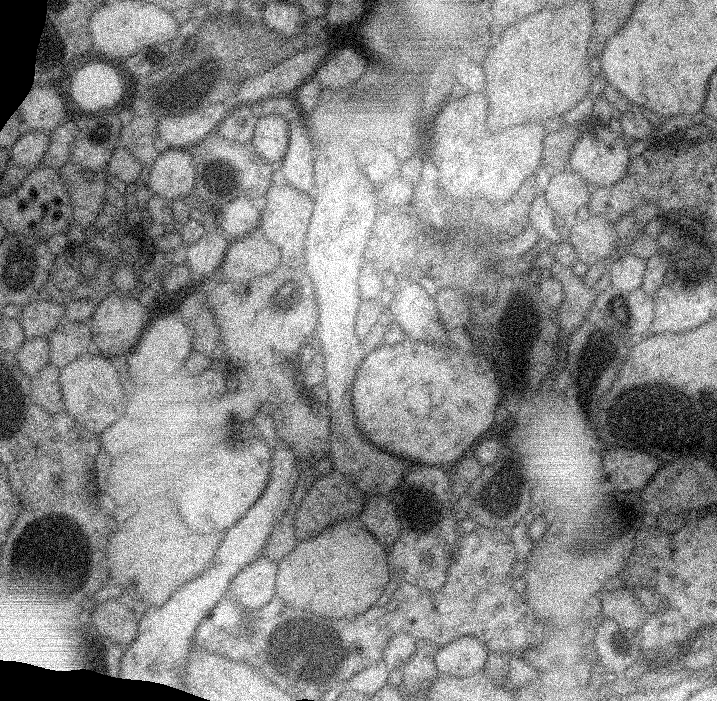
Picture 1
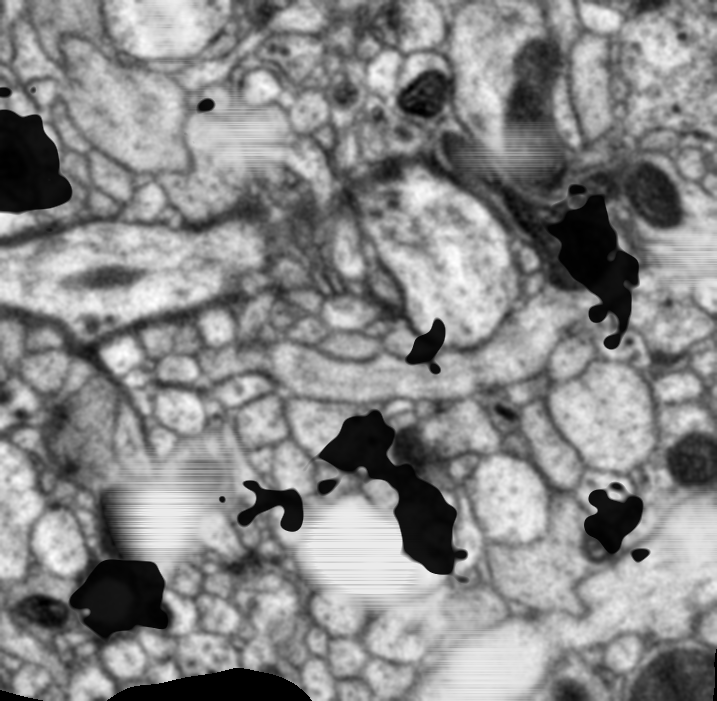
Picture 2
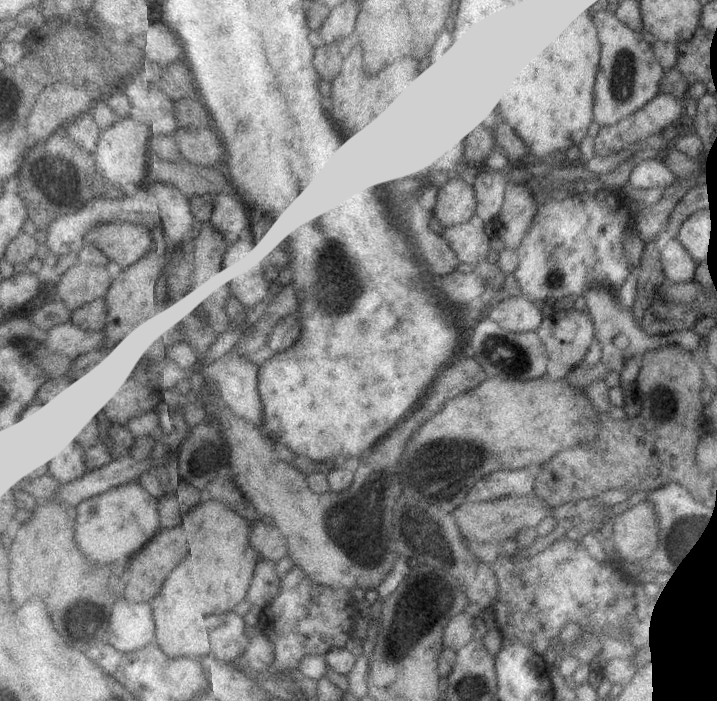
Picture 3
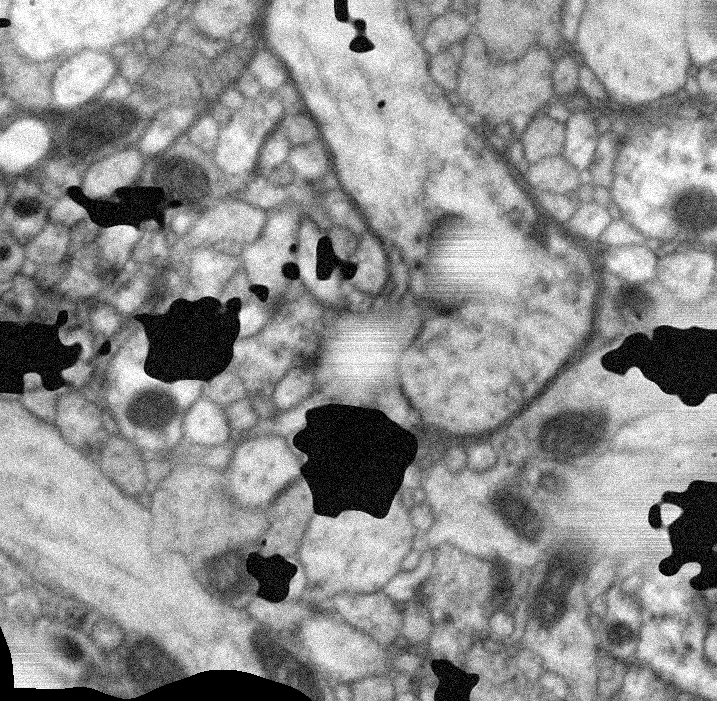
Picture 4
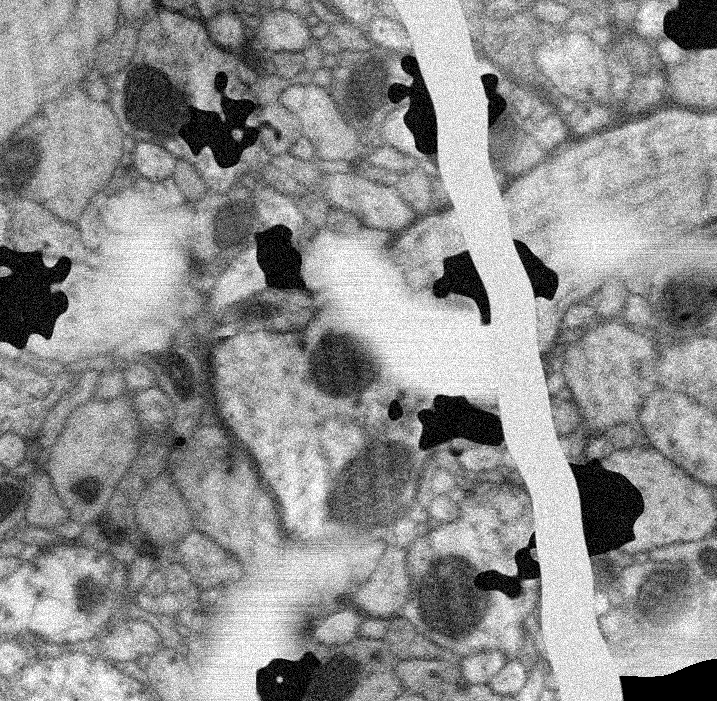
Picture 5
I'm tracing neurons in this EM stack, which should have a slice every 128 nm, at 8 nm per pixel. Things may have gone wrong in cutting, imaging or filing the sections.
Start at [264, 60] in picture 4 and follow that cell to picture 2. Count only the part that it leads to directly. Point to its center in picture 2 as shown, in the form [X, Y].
[122, 350]

